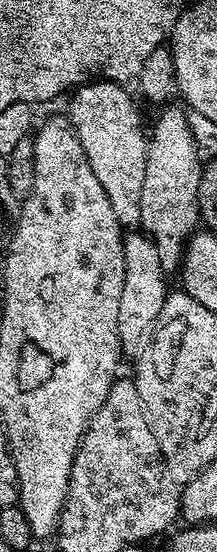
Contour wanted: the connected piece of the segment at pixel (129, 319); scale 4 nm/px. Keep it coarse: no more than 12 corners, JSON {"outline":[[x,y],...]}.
{"outline":[[123,238],[119,337],[150,341],[169,292],[160,246]]}

